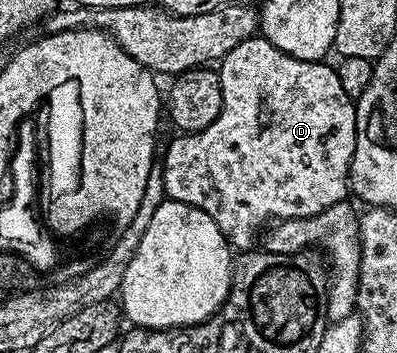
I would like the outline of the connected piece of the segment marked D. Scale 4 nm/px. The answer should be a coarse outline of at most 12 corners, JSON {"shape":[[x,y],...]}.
{"shape":[[263,36],[219,63],[165,195],[233,251],[349,197],[356,103]]}

